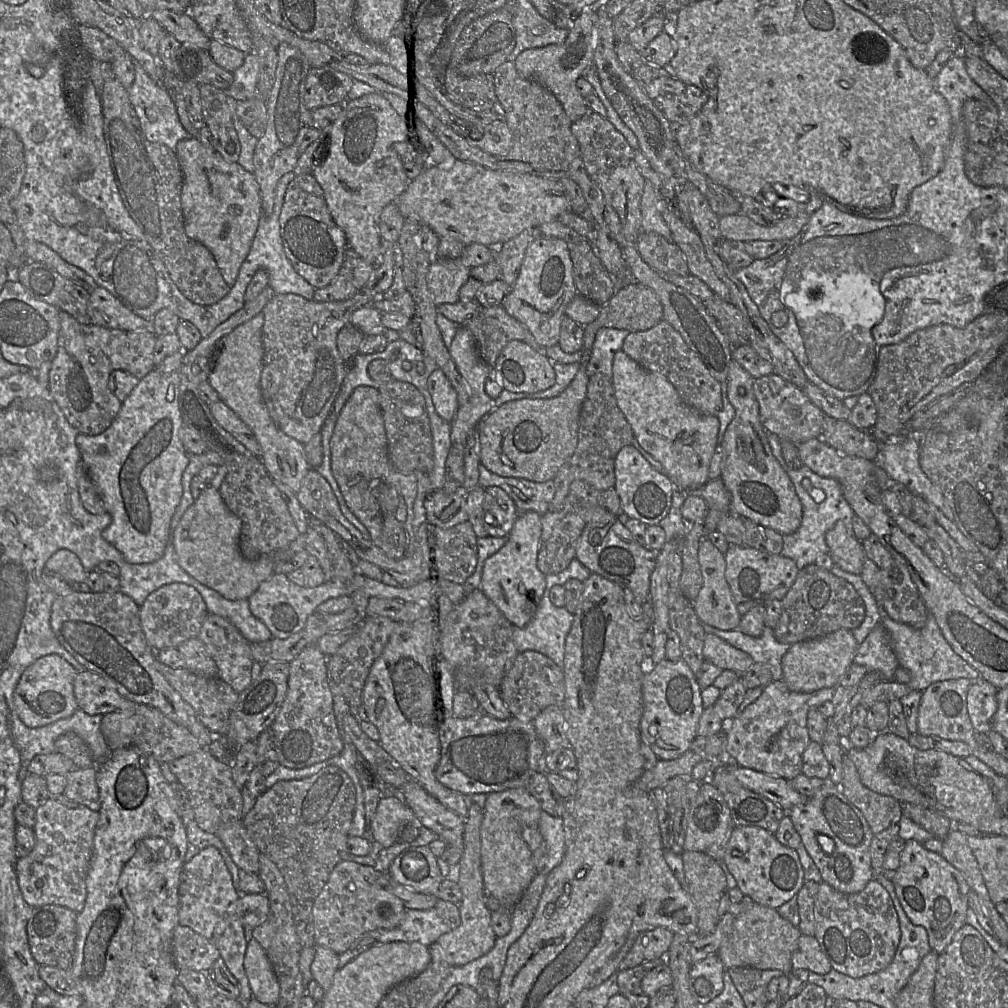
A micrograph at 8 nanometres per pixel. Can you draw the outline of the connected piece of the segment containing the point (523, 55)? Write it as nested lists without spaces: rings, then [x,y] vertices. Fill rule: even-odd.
[[[597,7],[584,9],[580,15],[574,17],[569,34],[562,44],[528,49],[521,52],[514,60],[517,72],[522,77],[539,82],[553,93],[572,123],[579,120],[588,109],[584,97],[576,87],[576,81],[583,77],[589,66],[593,65],[596,21]]]

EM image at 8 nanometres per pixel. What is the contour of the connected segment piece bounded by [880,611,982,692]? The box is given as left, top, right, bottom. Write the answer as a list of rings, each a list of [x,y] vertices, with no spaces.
[[[883,611],[880,623],[889,635],[890,646],[897,657],[899,666],[907,669],[911,674],[911,680],[907,685],[912,691],[923,692],[931,684],[941,681],[982,678],[975,668],[952,649],[931,613],[928,612],[926,624],[920,629],[896,622],[883,614]]]

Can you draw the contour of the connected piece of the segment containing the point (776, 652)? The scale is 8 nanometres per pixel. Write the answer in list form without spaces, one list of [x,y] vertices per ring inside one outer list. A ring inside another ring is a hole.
[[[702,623],[702,627],[706,634],[718,636],[734,648],[749,654],[754,662],[765,665],[773,681],[783,680],[781,662],[791,645],[778,642],[773,628],[765,626],[759,637],[752,637],[739,630],[723,631],[705,623]]]

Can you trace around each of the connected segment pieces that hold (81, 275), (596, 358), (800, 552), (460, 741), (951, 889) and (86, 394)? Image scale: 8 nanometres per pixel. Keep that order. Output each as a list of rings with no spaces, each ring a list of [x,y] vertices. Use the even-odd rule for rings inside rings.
[[[25,240],[24,253],[27,261],[45,263],[61,275],[74,280],[89,292],[98,286],[87,272],[66,262],[55,251],[41,242]]]
[[[600,328],[586,360],[585,368],[589,376],[603,373],[612,377],[614,354],[621,350],[630,331],[617,328]]]
[[[767,432],[767,439],[772,453],[780,463],[781,467],[787,472],[789,478],[795,486],[795,491],[801,500],[803,515],[800,527],[792,534],[782,535],[783,548],[781,555],[795,561],[799,570],[808,565],[814,564],[816,558],[821,554],[827,554],[829,549],[825,540],[826,533],[834,527],[837,521],[841,520],[845,524],[847,531],[855,536],[852,519],[855,513],[842,493],[840,483],[834,478],[821,477],[813,472],[807,465],[803,464],[799,469],[790,468],[781,452],[781,439],[772,432]],[[803,479],[809,479],[813,488],[822,489],[825,492],[825,500],[816,503],[809,492],[803,487]]]
[[[485,712],[471,718],[460,718],[450,714],[440,725],[438,738],[441,757],[435,769],[435,777],[446,788],[465,796],[526,788],[535,773],[544,771],[544,745],[537,736],[534,722],[523,722],[514,716],[499,720]]]
[[[907,840],[892,882],[911,923],[926,929],[931,950],[941,954],[951,943],[954,934],[966,924],[971,889],[963,874],[942,854],[927,850],[923,843],[916,840]]]
[[[60,310],[59,319],[58,349],[51,361],[52,365],[49,372],[50,393],[68,422],[80,434],[98,435],[111,425],[122,406],[122,401],[108,387],[109,374],[114,370],[121,369],[138,379],[143,378],[155,367],[153,352],[157,337],[151,329],[121,330],[94,324],[83,324],[62,310]]]

